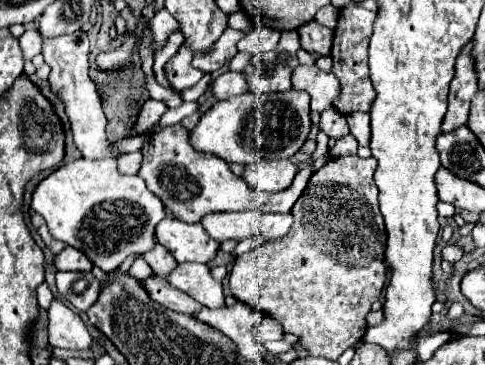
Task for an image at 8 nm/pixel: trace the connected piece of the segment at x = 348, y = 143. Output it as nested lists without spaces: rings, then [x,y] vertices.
[[[345,135],[341,139],[337,139],[335,147],[329,151],[331,157],[345,157],[345,155],[355,155],[357,153],[357,141],[353,135]]]

